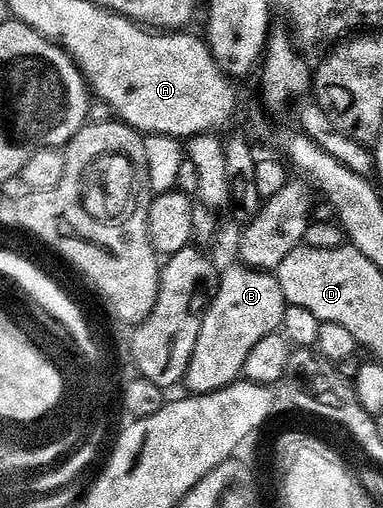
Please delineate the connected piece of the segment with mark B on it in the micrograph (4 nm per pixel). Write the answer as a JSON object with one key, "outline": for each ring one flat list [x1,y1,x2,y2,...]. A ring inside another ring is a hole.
{"outline":[[236,266,220,272,217,290,205,312,199,341,183,380,185,391,194,395,213,394,240,380,247,353,251,353,263,337,278,334,285,321,287,302,277,279,267,271]]}

